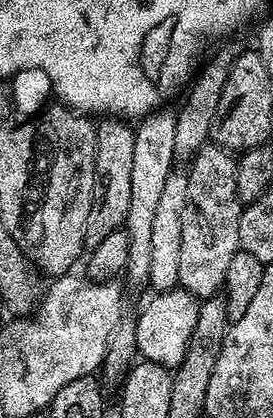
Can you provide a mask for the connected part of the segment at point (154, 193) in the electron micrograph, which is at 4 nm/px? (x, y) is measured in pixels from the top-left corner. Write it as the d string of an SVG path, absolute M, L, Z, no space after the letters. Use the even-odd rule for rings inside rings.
M159 109L150 112L134 127L136 146L132 153L132 202L128 205L125 231L132 241L128 248L128 265L125 278L134 283L145 284L148 280L148 264L152 258L152 224L164 181L168 181L170 172L175 170L176 123L178 116L173 110Z

